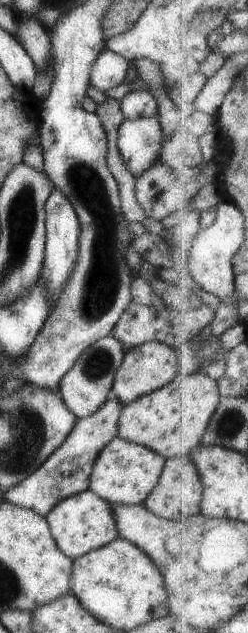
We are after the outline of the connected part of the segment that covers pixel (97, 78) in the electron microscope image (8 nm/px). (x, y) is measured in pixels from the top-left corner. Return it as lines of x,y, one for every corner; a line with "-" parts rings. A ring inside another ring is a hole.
105,49
97,55
95,65
91,67
90,85
107,93
125,81
128,69
128,60
114,51

